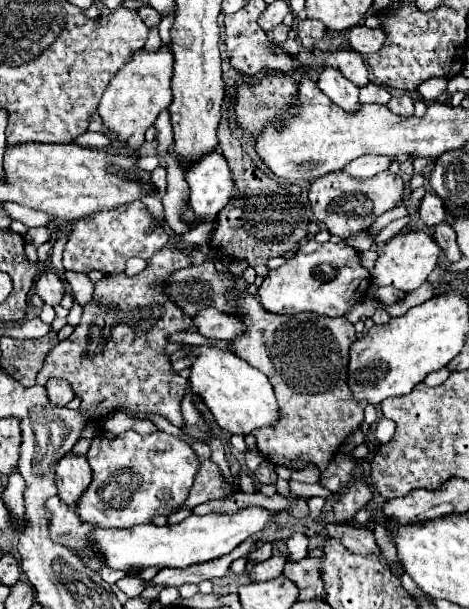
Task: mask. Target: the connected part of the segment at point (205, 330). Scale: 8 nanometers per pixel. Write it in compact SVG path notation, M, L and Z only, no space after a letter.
M204 309L204 313L196 313L192 323L198 327L198 333L208 339L234 339L244 333L244 323L236 317L228 317L226 313L216 313L216 309Z

